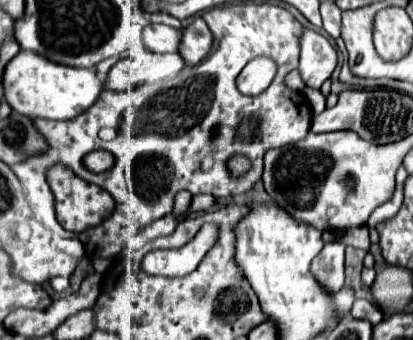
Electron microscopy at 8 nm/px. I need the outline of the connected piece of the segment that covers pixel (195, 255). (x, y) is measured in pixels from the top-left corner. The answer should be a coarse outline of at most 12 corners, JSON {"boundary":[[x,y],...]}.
{"boundary":[[207,223],[196,243],[178,251],[150,251],[148,275],[184,277],[210,251],[218,227]]}

